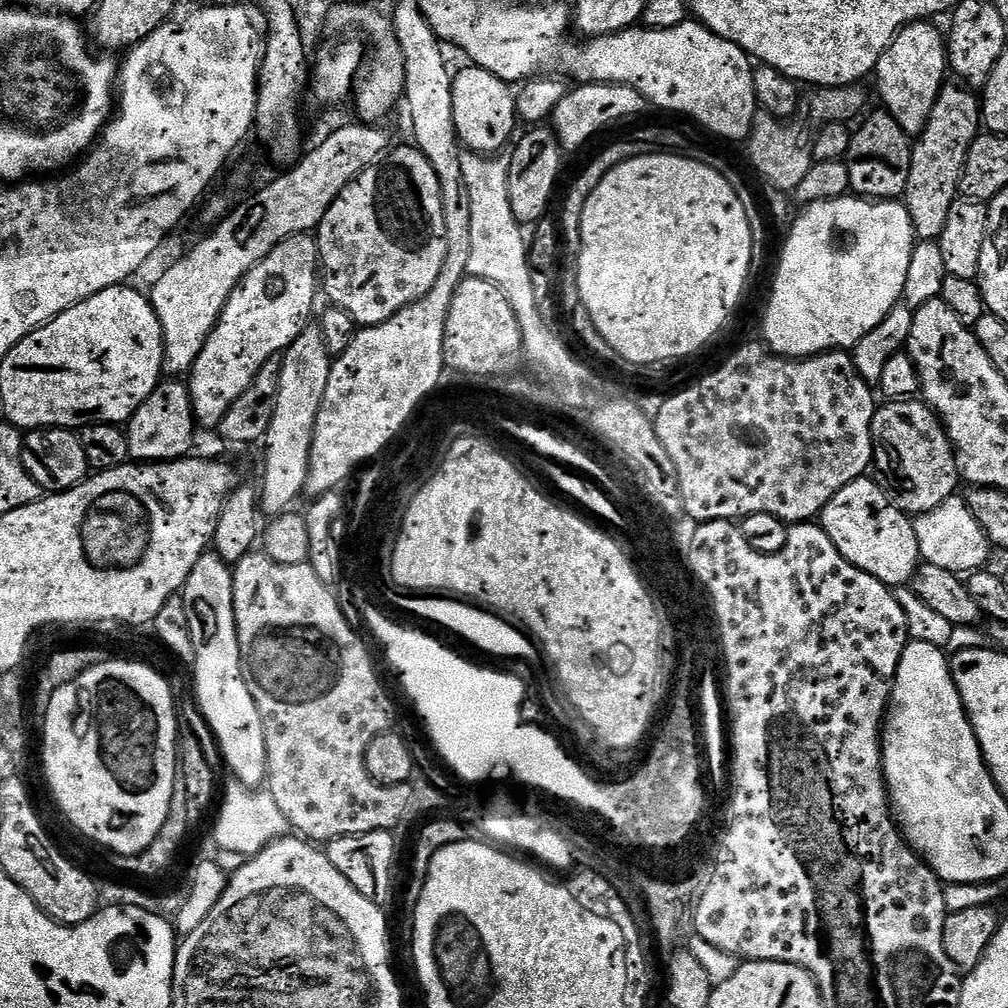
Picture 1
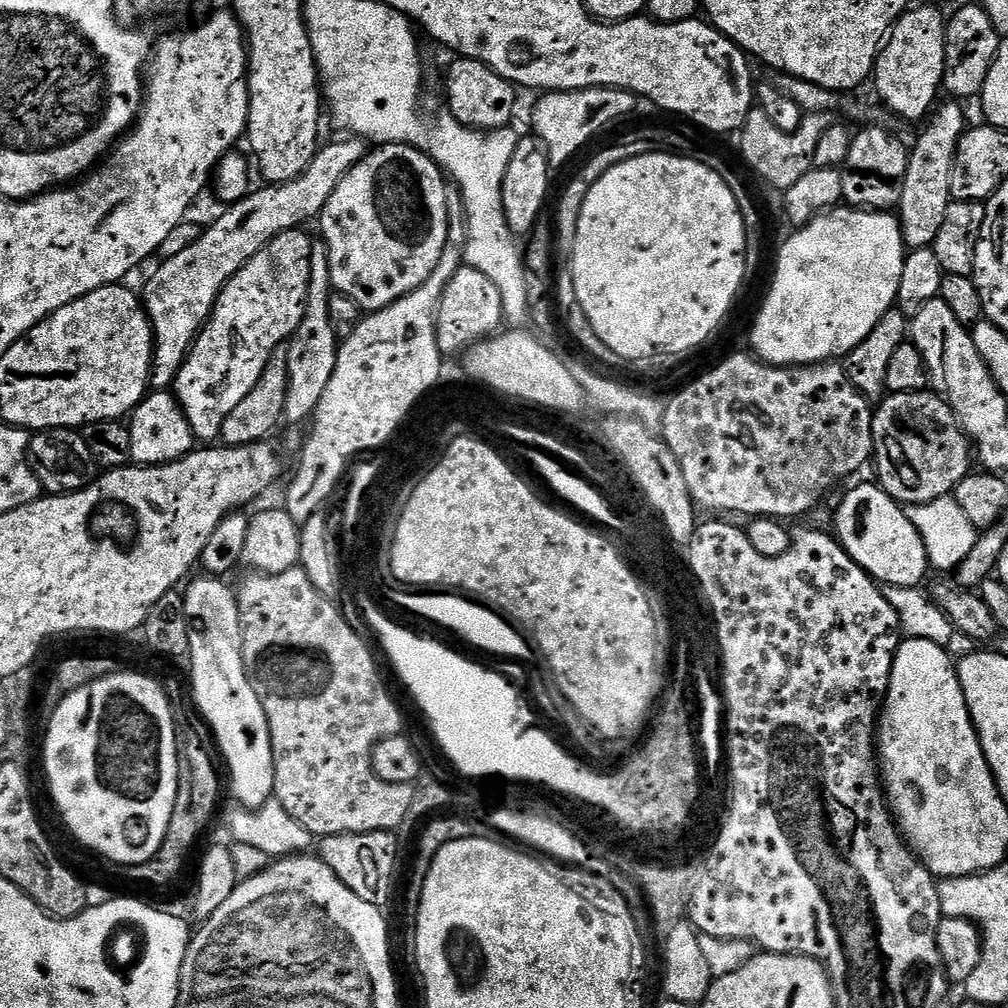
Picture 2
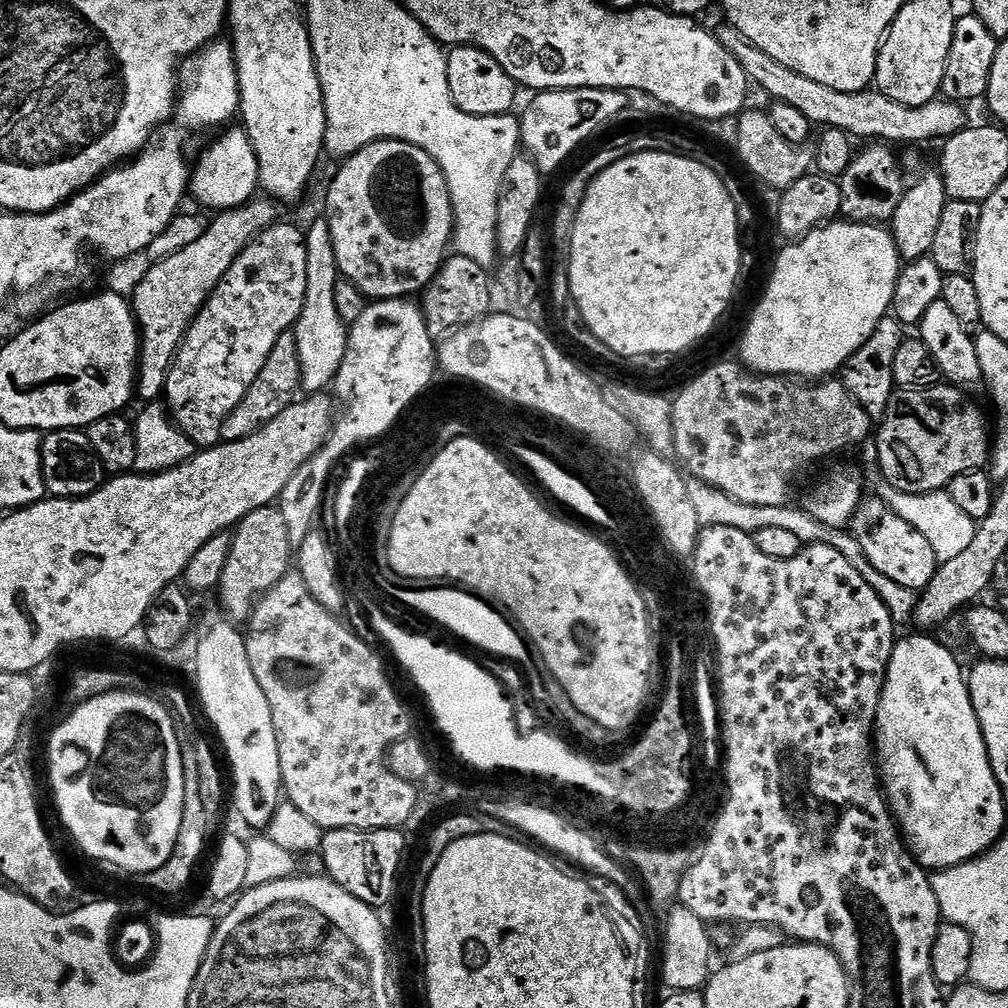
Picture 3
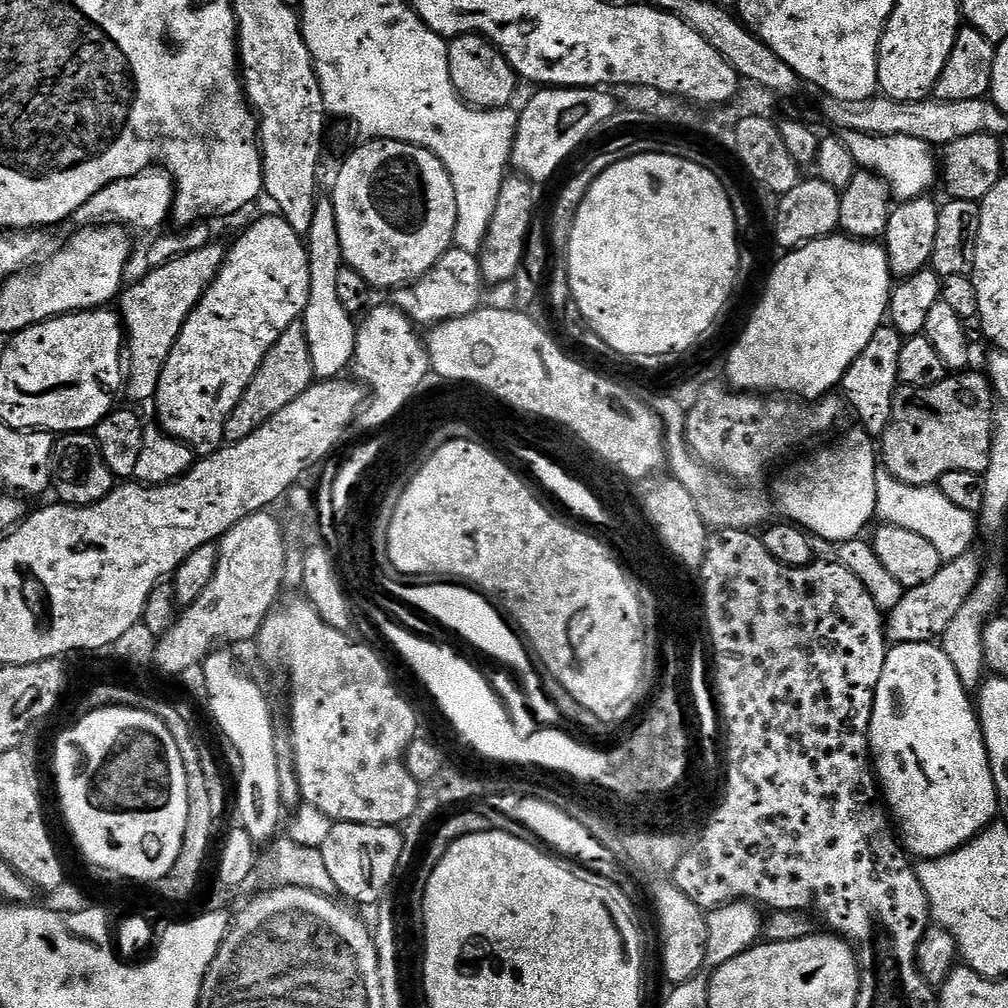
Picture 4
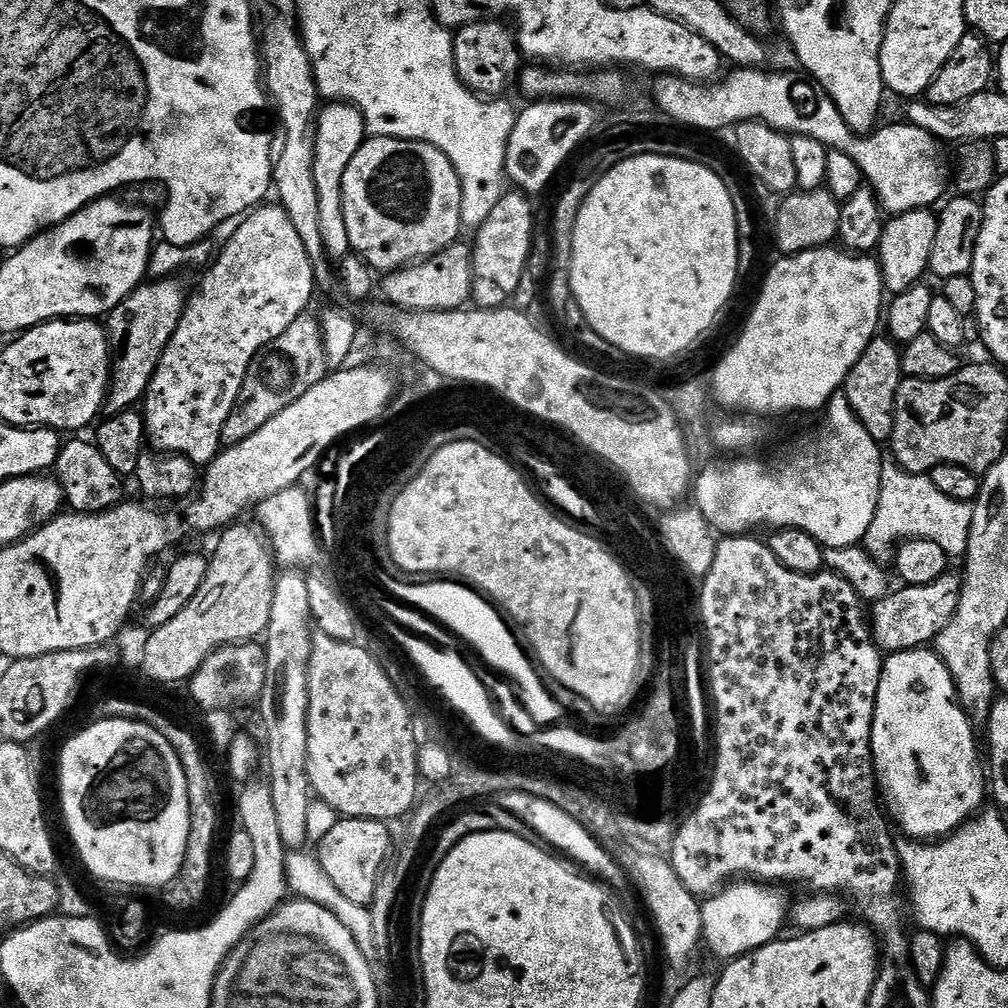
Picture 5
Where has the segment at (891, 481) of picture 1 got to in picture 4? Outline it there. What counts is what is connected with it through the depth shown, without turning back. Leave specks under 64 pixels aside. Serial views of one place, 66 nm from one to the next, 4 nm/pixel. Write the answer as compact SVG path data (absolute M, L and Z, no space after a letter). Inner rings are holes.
M973 370L963 374L950 374L938 386L925 388L897 387L894 406L890 414L890 426L882 437L882 464L894 478L910 486L932 486L950 470L970 470L983 473L990 466L992 445L992 414L994 397L987 375L980 376Z

